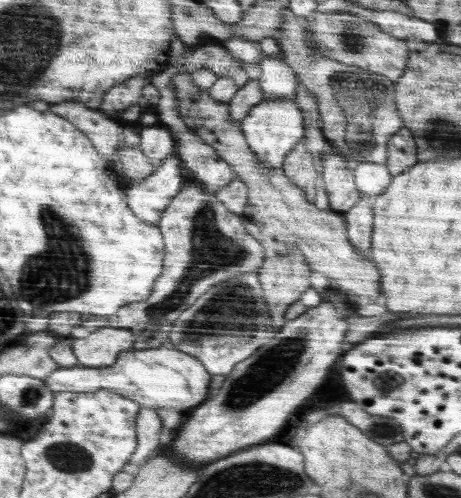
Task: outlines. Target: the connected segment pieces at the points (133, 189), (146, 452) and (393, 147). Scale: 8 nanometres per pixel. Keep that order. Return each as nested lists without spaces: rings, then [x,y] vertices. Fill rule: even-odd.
[[[176,150],[162,160],[156,170],[142,182],[128,184],[126,198],[130,198],[130,210],[142,218],[142,222],[158,224],[170,200],[184,185],[181,163]]]
[[[141,408],[137,417],[137,450],[134,450],[130,462],[124,467],[124,472],[136,476],[139,467],[159,448],[162,420],[154,409]]]
[[[402,128],[394,134],[392,140],[388,142],[388,160],[385,162],[386,168],[392,176],[402,174],[406,168],[414,166],[417,160],[417,148],[414,137],[409,130]]]

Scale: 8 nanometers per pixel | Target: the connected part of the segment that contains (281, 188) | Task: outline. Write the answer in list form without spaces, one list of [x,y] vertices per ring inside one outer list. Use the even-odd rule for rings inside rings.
[[[178,74],[173,78],[172,90],[178,98],[176,106],[188,131],[217,150],[233,167],[233,172],[249,187],[249,204],[240,215],[250,236],[254,236],[265,247],[266,257],[300,250],[314,277],[324,275],[328,278],[328,288],[356,297],[370,296],[370,300],[380,298],[378,270],[372,262],[354,254],[343,214],[317,208],[308,200],[301,187],[286,178],[281,168],[264,168],[264,164],[260,164],[256,160],[256,154],[250,150],[249,143],[242,135],[241,126],[232,124],[228,103],[210,98],[209,89],[200,90],[198,86],[194,86],[188,74]]]

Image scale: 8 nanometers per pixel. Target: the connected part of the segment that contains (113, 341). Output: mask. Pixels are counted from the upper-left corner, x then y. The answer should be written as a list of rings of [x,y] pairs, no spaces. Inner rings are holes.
[[[104,327],[85,338],[70,340],[77,365],[85,368],[107,368],[115,364],[118,354],[132,350],[137,333]]]

